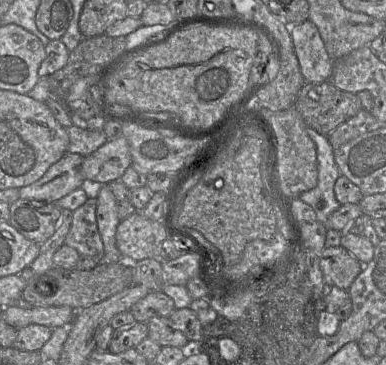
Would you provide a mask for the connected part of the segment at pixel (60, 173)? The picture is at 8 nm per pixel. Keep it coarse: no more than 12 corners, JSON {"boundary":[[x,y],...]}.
{"boundary":[[67,151],[20,198],[54,202],[80,188],[84,156]]}

